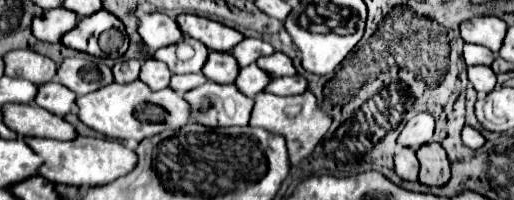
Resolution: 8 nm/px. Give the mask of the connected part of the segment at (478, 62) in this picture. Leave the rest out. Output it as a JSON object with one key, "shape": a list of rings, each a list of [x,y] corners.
{"shape":[[[465,44],[463,46],[463,58],[465,58],[467,66],[491,66],[495,60],[495,54],[483,46]]]}

